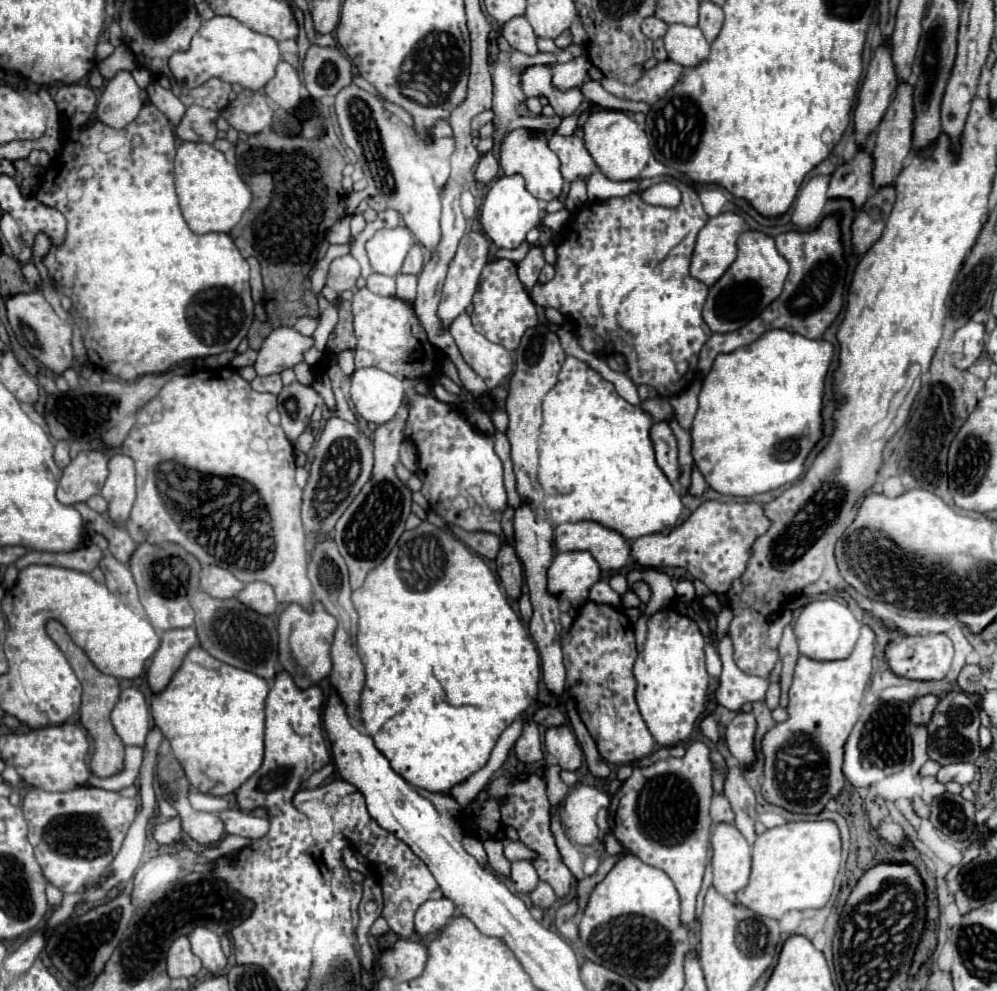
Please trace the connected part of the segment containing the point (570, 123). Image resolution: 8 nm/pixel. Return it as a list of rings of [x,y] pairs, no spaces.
[[[586,101],[582,103],[582,107],[580,107],[580,109],[578,109],[574,115],[570,115],[570,117],[562,119],[562,123],[556,127],[556,133],[558,133],[558,135],[564,135],[564,137],[570,137],[570,135],[574,135],[574,129],[576,129],[578,117],[580,117],[580,113],[582,113],[584,109],[588,109],[588,103],[586,103]]]

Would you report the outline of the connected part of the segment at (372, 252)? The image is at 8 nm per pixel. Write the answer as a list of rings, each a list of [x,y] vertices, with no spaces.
[[[394,227],[394,229],[380,229],[368,243],[366,253],[370,265],[376,273],[382,275],[398,275],[404,263],[406,253],[414,245],[414,235],[408,227]]]

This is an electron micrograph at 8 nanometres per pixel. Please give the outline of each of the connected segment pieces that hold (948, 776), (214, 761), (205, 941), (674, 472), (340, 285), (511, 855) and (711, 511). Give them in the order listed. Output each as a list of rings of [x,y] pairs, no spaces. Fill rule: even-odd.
[[[950,763],[946,767],[942,767],[938,771],[938,781],[940,783],[946,783],[946,781],[956,781],[960,785],[964,783],[972,783],[974,779],[974,773],[976,773],[976,767],[974,763]]]
[[[196,645],[186,653],[168,687],[152,695],[150,709],[154,725],[170,741],[172,753],[184,767],[184,773],[194,789],[210,795],[228,795],[260,769],[264,753],[264,705],[268,691],[270,687],[262,677],[230,667]]]
[[[198,927],[188,935],[188,941],[192,945],[192,953],[202,961],[202,967],[210,973],[220,973],[228,959],[224,957],[220,949],[220,937],[210,931],[208,927]]]
[[[666,421],[652,423],[650,439],[652,439],[652,445],[654,445],[658,467],[664,471],[668,481],[676,487],[676,479],[678,479],[678,447],[676,447],[676,439],[674,439],[668,423]]]
[[[342,255],[342,257],[332,261],[330,273],[328,273],[328,283],[336,291],[346,291],[358,281],[358,277],[360,277],[358,261],[354,257],[350,257],[350,255]]]
[[[504,841],[504,855],[508,861],[520,861],[520,859],[534,859],[536,853],[528,851],[520,841]]]
[[[706,501],[668,535],[654,533],[632,541],[632,557],[638,561],[638,565],[648,569],[684,567],[694,579],[706,583],[712,593],[722,595],[726,589],[730,589],[730,581],[742,575],[742,569],[750,557],[750,545],[756,537],[766,533],[768,527],[770,521],[758,503]]]

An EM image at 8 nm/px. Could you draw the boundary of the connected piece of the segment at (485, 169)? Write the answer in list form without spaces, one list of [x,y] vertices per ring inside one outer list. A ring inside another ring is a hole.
[[[488,151],[488,153],[484,153],[484,155],[480,157],[480,161],[478,161],[478,167],[476,167],[476,179],[478,179],[480,183],[488,183],[488,181],[496,179],[498,171],[500,171],[498,157],[496,157],[492,151]]]

